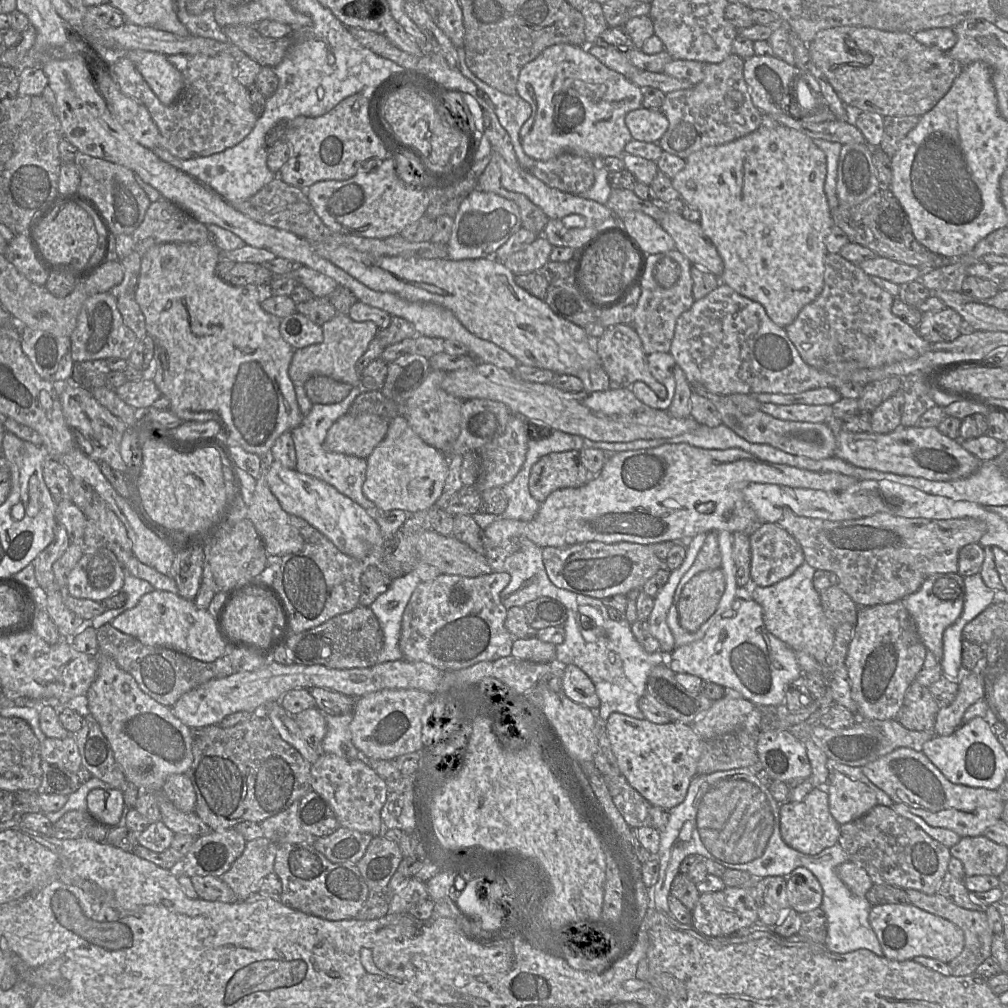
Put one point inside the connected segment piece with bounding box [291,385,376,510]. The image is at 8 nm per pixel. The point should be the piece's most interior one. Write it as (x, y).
(346, 473)

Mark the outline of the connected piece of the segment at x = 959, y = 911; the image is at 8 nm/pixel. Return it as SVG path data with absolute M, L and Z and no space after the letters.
M907 889L905 891L907 892L911 904L931 914L940 916L951 921L959 928L961 928L964 932L965 946L961 954L948 963L950 965L952 975L965 976L975 974L978 966L983 963L987 958L992 956L991 947L994 932L988 921L985 909L969 910L960 907L938 893L928 895L915 889Z

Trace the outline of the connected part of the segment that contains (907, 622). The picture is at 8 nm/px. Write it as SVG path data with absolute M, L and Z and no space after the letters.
M901 600L858 609L845 666L851 683L852 698L858 705L859 719L896 719L904 696L917 674L923 669L927 648L921 642L916 626Z

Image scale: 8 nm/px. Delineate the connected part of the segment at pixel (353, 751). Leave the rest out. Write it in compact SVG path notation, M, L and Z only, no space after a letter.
M353 712L334 716L324 714L327 733L321 743L321 751L347 759L361 758L361 752L354 746L351 738L350 723Z

